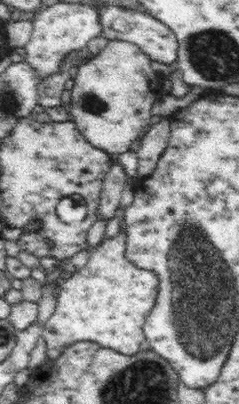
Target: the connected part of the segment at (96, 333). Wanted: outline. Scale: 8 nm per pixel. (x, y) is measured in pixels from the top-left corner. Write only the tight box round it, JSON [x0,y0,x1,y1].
[42,233,159,359]

